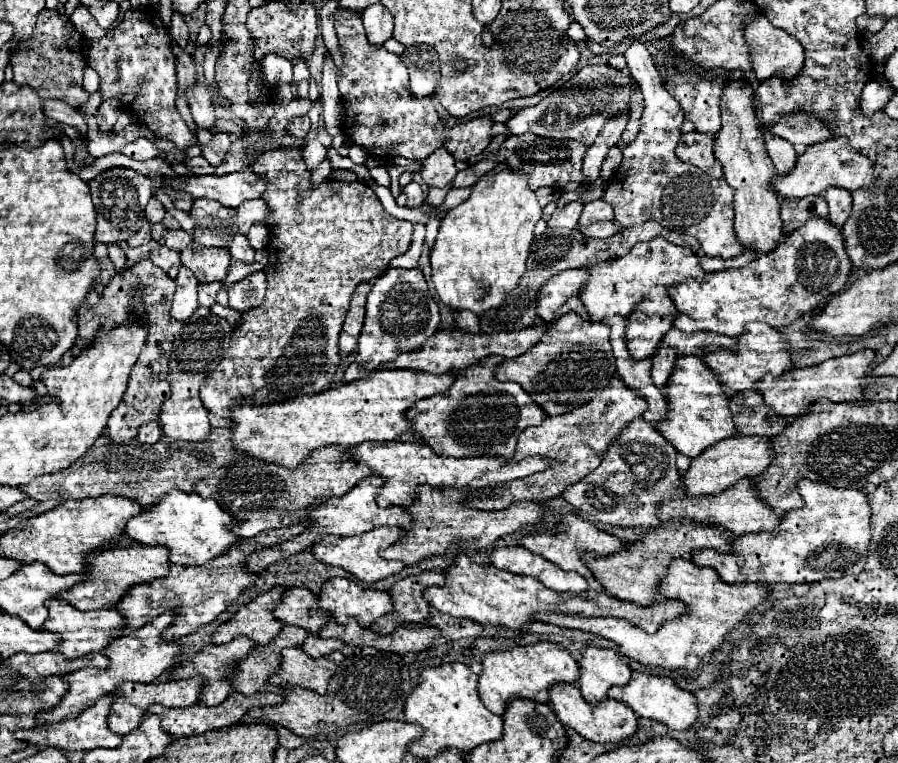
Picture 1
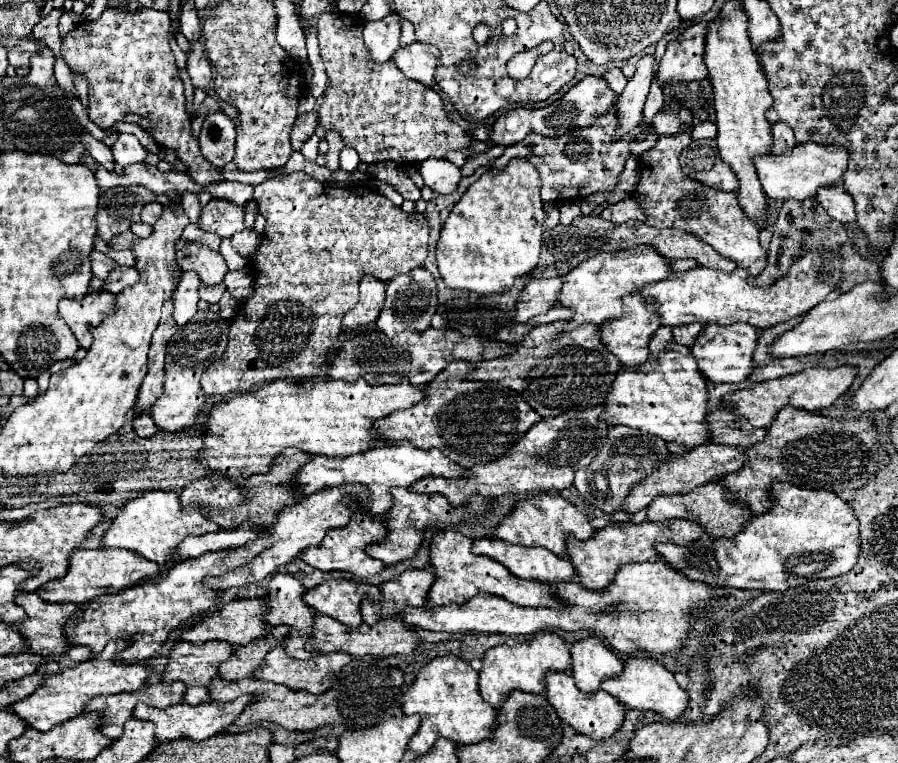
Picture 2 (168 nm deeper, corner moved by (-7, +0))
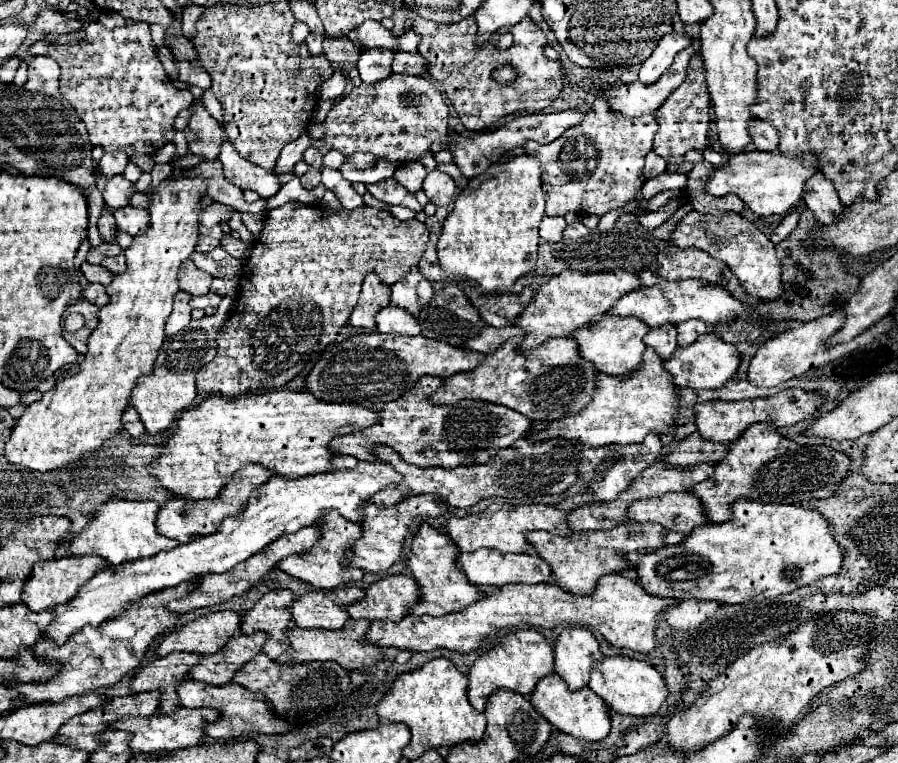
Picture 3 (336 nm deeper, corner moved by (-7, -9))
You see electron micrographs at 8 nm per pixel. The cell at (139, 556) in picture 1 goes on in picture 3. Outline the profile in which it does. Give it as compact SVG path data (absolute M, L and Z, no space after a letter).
M66 556L66 558L52 558L40 562L32 570L32 576L24 582L22 604L26 604L32 612L52 610L56 604L66 604L66 600L72 600L72 596L76 596L80 584L90 580L98 568L106 568L106 566L108 562L104 562L100 556Z

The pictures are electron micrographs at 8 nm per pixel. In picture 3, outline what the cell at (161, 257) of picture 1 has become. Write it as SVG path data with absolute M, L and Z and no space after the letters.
M90 284L86 290L82 290L82 298L96 306L104 306L108 302L108 294L104 292L104 286L100 284Z

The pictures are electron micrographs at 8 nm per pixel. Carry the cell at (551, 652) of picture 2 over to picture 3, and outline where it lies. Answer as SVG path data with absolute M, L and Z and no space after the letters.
M516 630L506 634L498 644L492 644L470 668L468 672L468 700L480 712L480 702L488 698L494 690L508 688L522 696L532 694L532 688L542 676L552 672L552 646L550 642L536 630Z

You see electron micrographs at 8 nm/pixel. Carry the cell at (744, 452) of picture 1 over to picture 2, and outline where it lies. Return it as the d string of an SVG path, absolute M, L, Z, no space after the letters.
M704 443L692 451L688 451L684 457L670 457L662 461L660 471L656 475L650 475L644 479L644 483L638 483L632 487L632 495L624 501L624 511L638 511L648 507L656 497L664 495L684 495L694 491L696 487L702 487L712 481L720 481L720 477L726 477L728 473L736 473L746 463L746 449L742 447L730 447L730 445L716 445L716 443Z

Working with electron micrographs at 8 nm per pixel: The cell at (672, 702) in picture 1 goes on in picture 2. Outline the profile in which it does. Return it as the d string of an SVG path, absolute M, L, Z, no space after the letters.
M630 657L628 661L624 661L624 673L604 681L602 689L624 703L628 709L656 711L670 721L678 719L688 707L688 693L678 687L674 675L664 665L656 663L650 657Z

